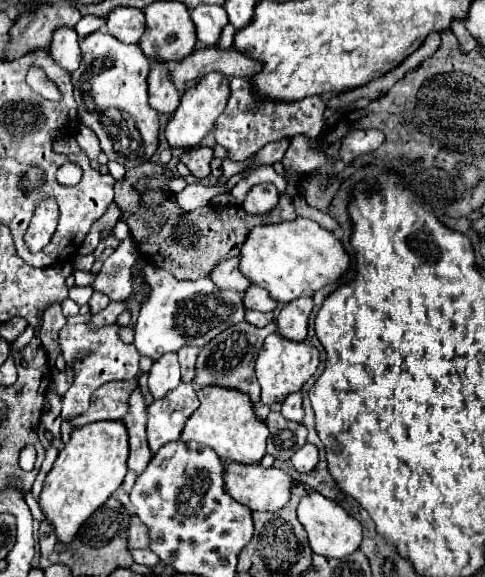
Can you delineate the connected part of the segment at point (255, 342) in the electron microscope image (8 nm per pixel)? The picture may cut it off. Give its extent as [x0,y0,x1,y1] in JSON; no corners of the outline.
[195,321,277,403]

